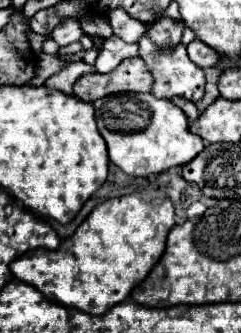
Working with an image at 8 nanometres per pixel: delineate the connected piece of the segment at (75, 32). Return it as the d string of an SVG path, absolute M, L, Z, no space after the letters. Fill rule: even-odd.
M64 18L54 30L52 30L52 38L58 42L58 46L68 46L76 40L82 38L82 28L80 28L80 22L76 18Z

